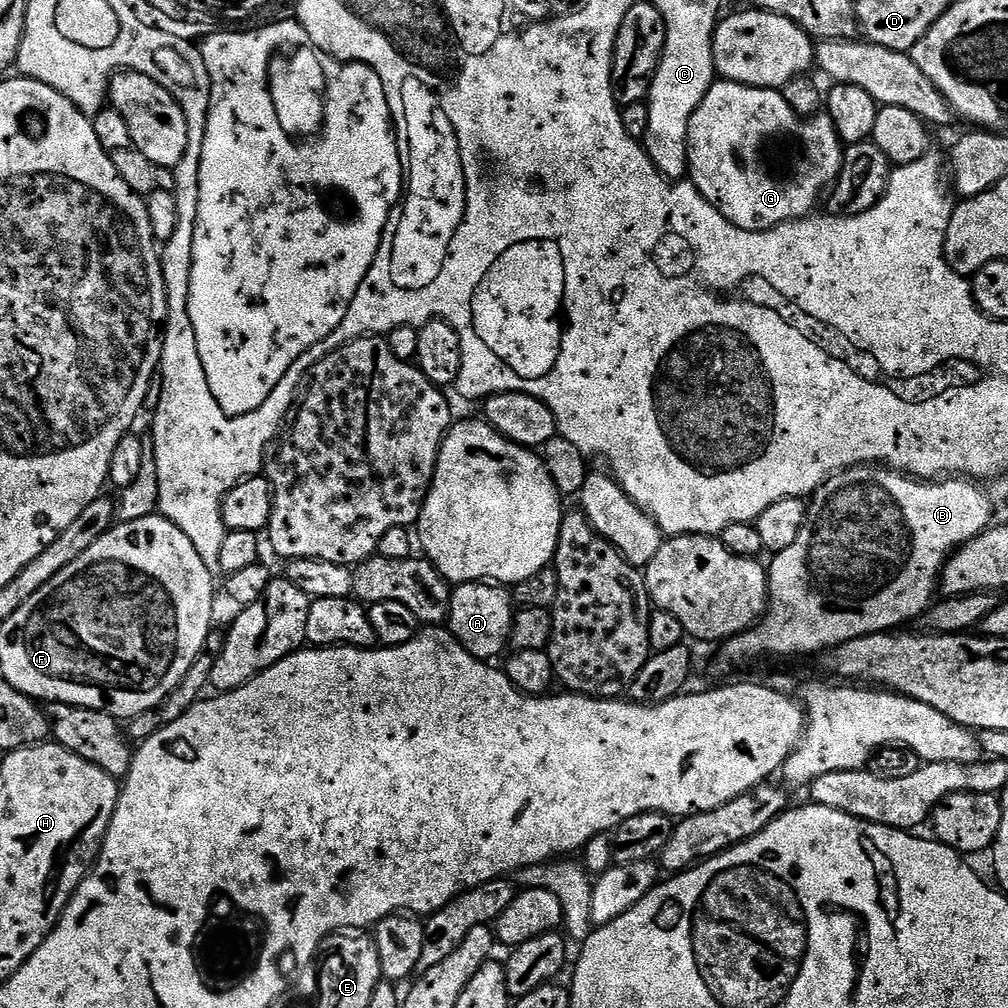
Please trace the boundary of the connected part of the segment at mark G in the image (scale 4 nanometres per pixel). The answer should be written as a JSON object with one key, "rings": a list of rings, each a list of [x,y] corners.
{"rings":[[[717,79],[712,89],[702,98],[698,110],[694,112],[694,118],[690,120],[690,134],[688,135],[688,176],[690,183],[703,194],[705,200],[709,200],[730,223],[742,230],[751,232],[765,232],[779,224],[785,224],[791,220],[803,220],[805,216],[811,216],[817,211],[816,203],[835,184],[840,167],[844,161],[845,145],[839,134],[834,130],[834,122],[827,114],[821,114],[811,118],[805,118],[794,114],[790,110],[790,102],[786,102],[783,91],[774,88],[751,88],[749,84],[739,84],[733,80]]]}

